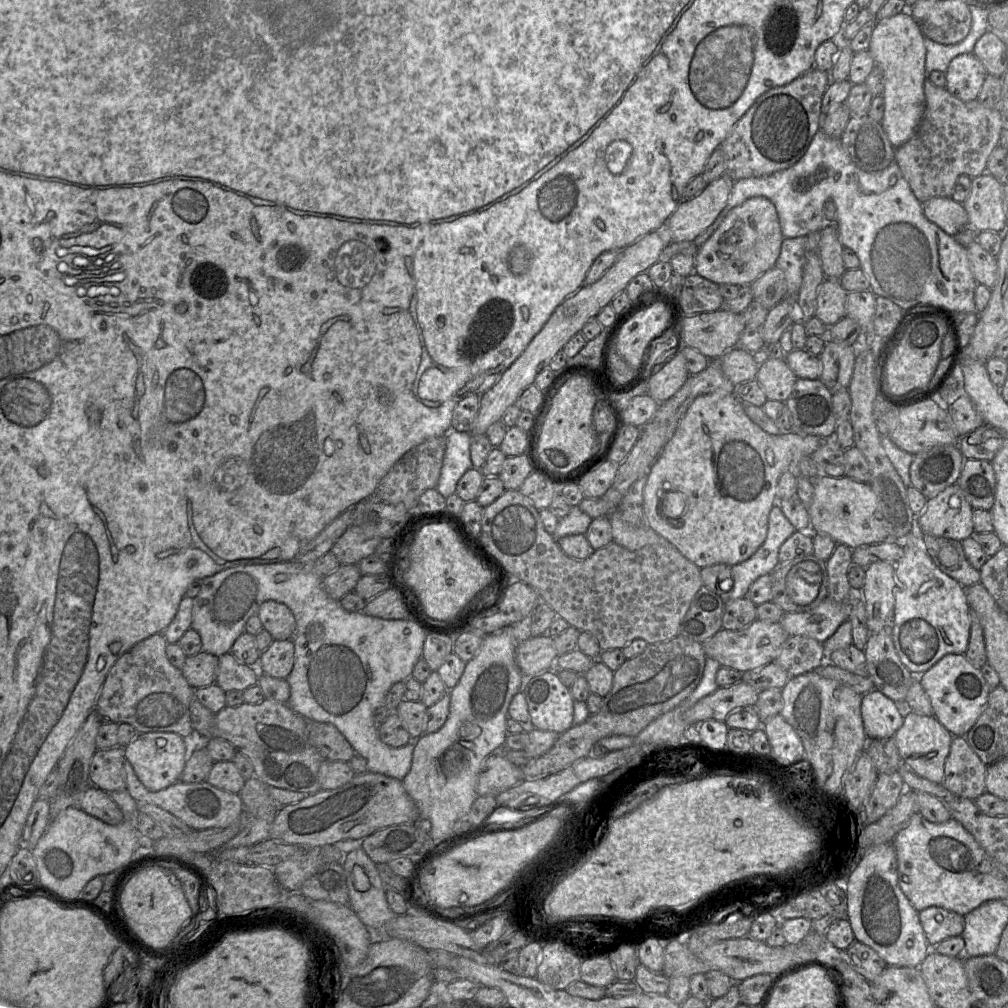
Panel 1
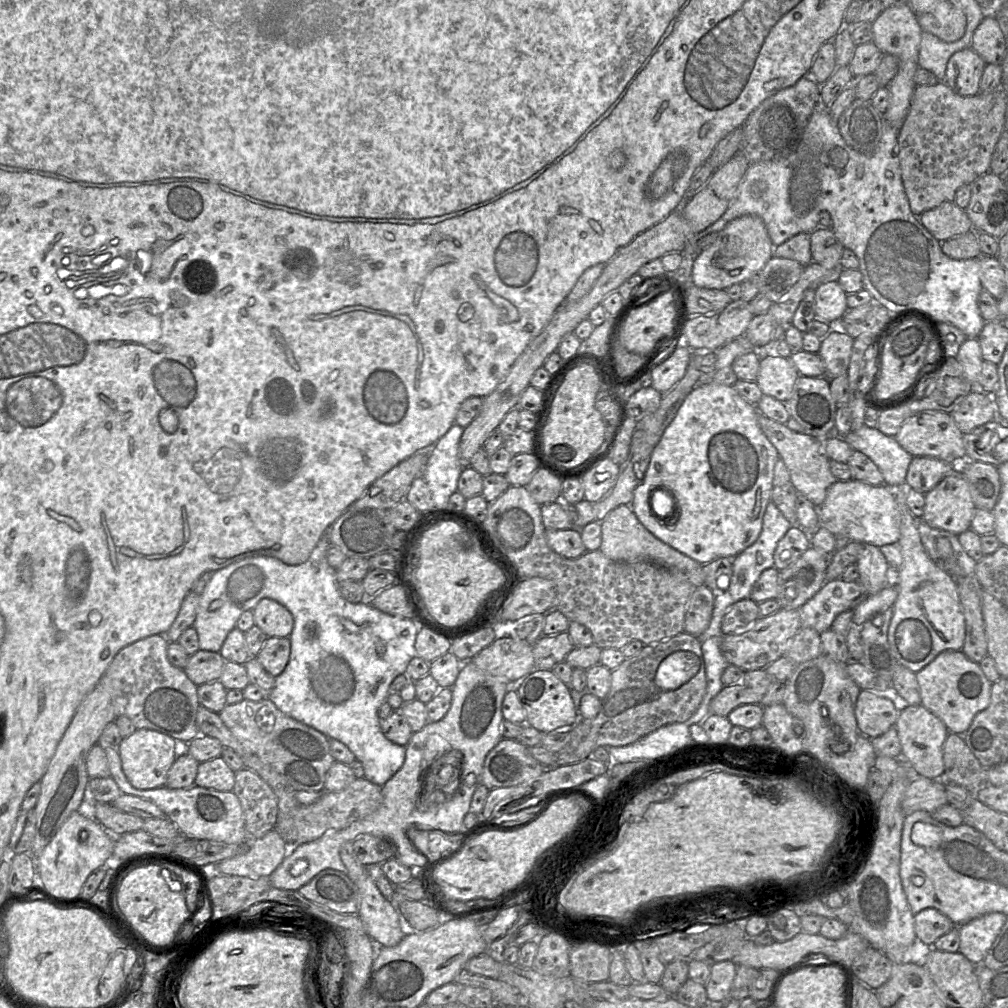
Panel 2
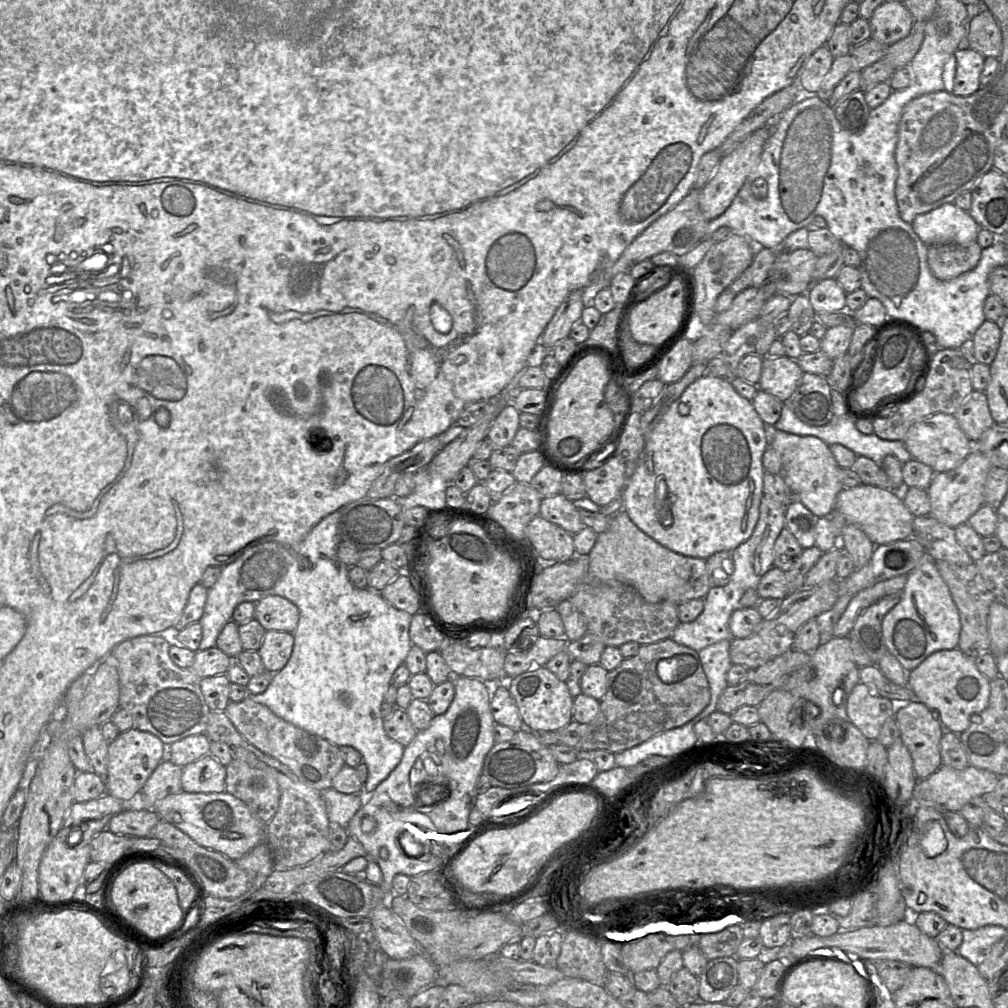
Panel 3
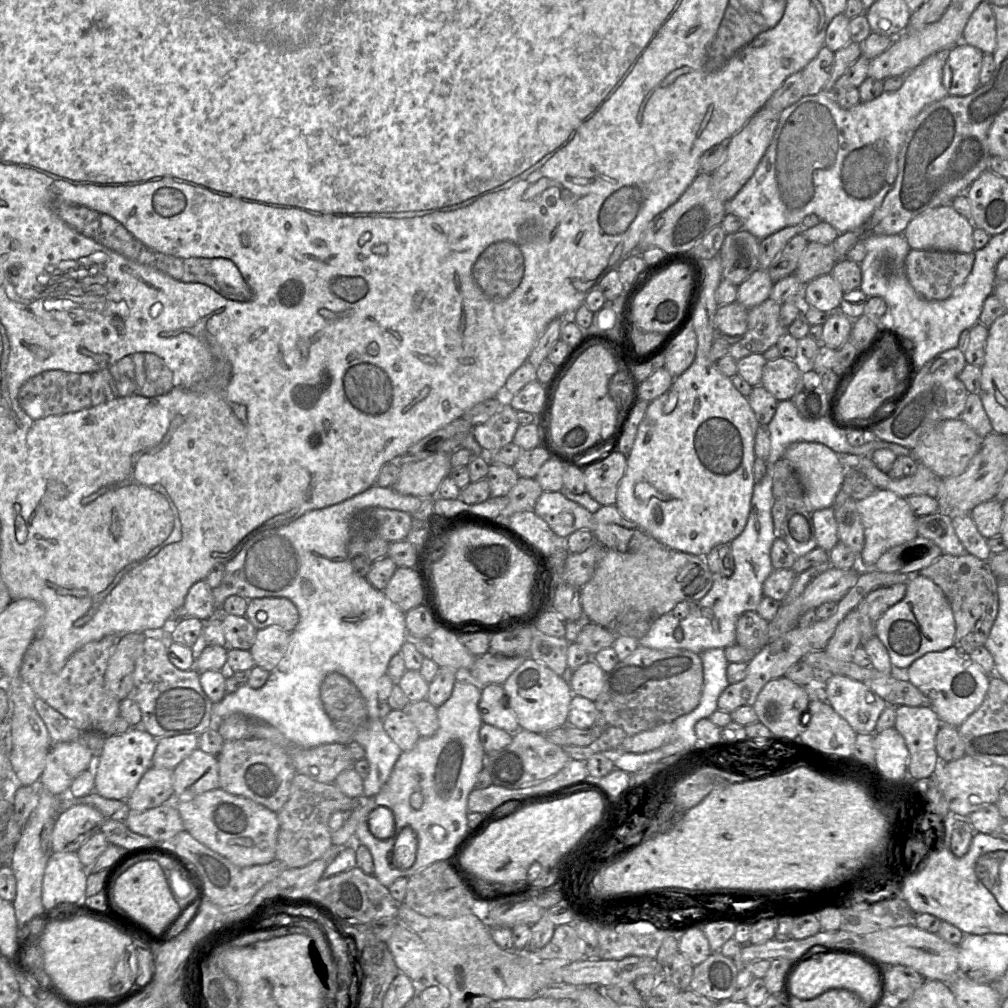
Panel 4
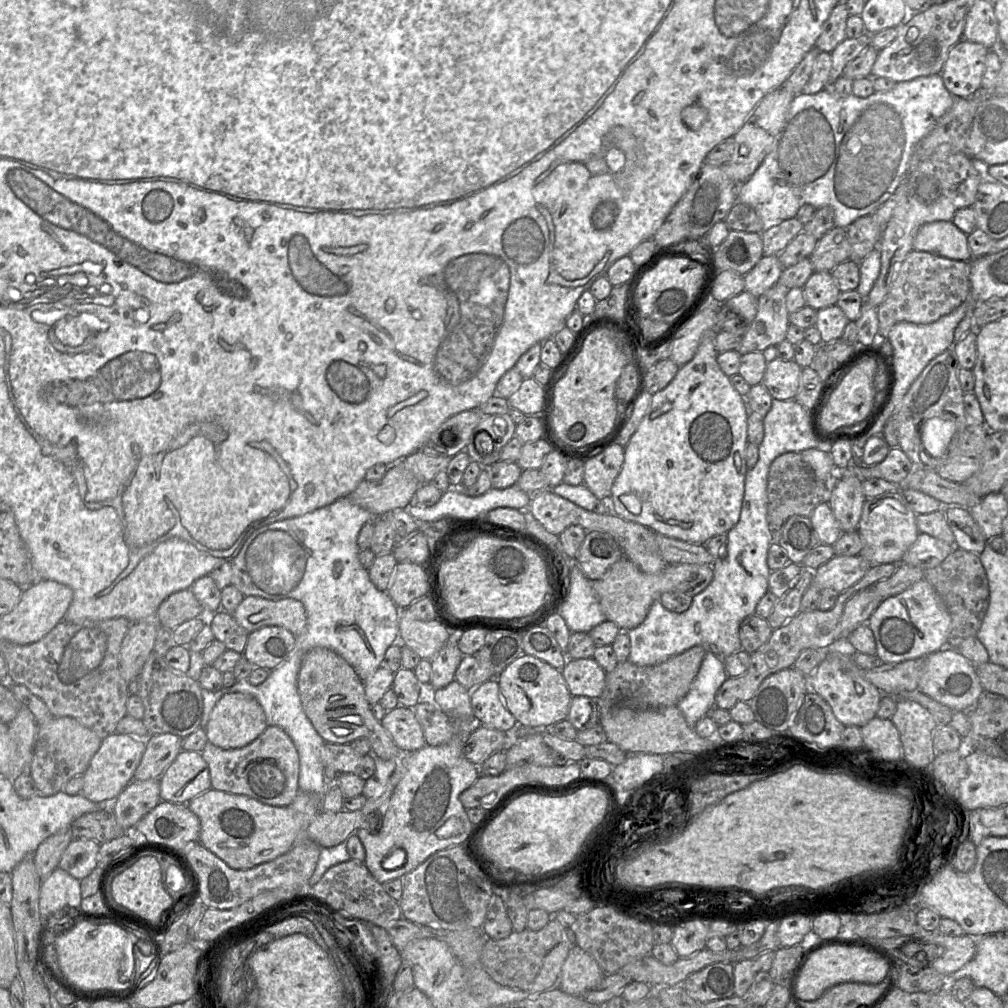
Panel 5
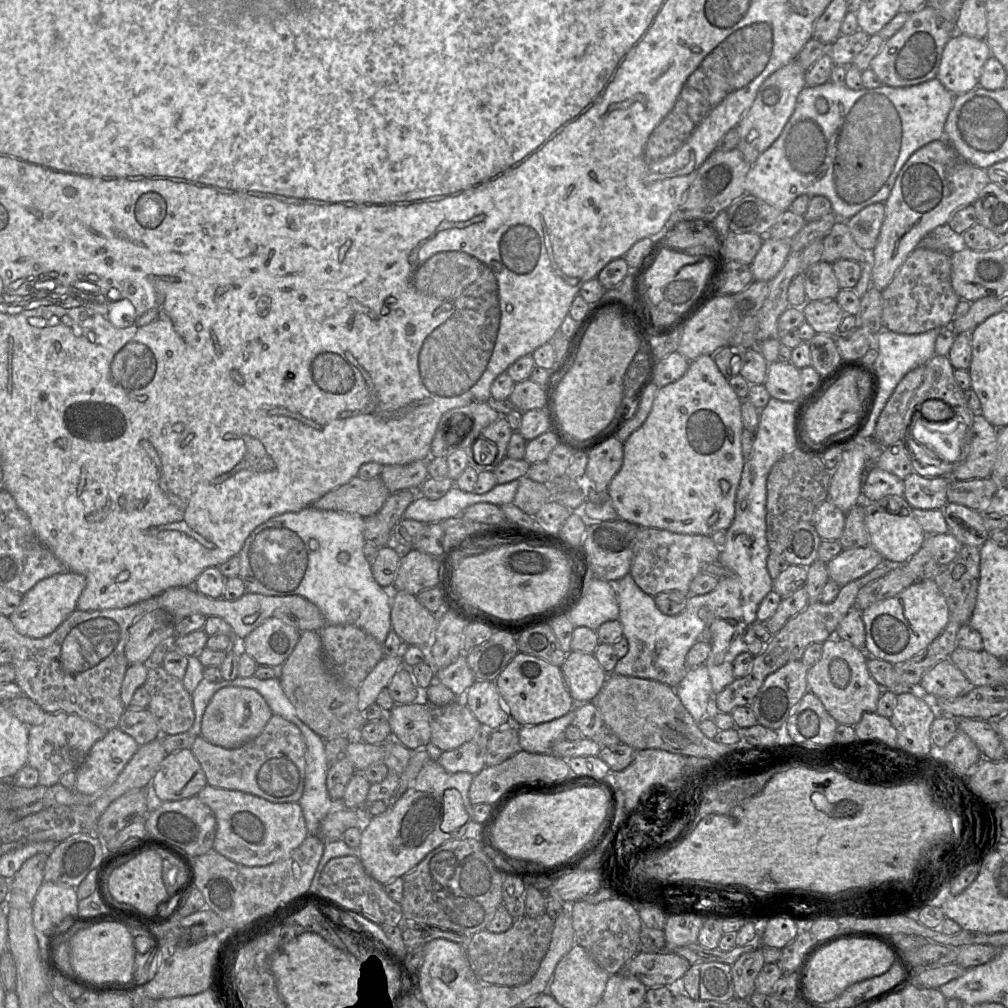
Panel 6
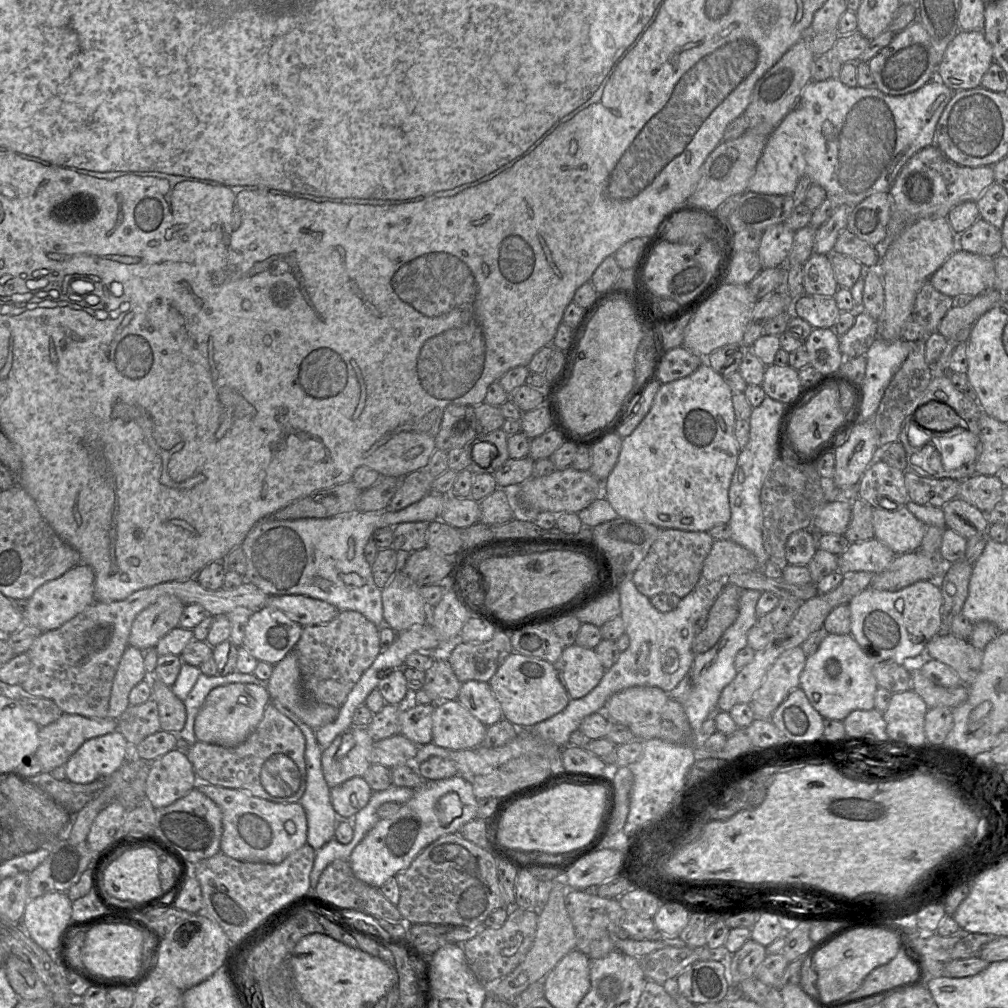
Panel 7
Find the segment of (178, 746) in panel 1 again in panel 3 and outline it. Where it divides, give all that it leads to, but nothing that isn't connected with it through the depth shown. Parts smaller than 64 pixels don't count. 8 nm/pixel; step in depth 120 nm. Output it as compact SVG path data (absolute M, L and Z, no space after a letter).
M139 729L121 733L108 748L106 794L124 802L137 801L151 774L166 759L166 747L158 737Z

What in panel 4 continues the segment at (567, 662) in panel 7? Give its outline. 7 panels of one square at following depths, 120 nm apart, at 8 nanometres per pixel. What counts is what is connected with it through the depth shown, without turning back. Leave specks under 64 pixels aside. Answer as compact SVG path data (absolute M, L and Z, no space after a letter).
M591 658L570 675L570 687L574 695L595 702L602 691L605 672Z

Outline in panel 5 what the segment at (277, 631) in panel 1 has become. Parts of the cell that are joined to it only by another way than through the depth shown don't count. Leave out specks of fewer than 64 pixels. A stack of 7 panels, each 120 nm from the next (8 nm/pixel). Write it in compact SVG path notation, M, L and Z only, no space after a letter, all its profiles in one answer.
M244 596L232 615L248 633L264 626L280 626L297 637L307 624L305 607L294 598L270 600Z

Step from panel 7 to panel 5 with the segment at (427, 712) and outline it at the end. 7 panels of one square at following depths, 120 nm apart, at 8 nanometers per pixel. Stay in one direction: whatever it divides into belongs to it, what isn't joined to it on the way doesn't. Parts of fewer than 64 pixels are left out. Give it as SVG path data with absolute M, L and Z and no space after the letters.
M397 706L387 711L381 724L402 753L414 753L426 745L413 708Z

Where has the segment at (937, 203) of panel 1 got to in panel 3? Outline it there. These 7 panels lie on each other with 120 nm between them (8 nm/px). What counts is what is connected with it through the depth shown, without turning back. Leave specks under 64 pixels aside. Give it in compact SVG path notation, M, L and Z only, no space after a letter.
M946 203L911 223L914 232L927 245L967 245L977 239L980 226L967 212L954 203Z

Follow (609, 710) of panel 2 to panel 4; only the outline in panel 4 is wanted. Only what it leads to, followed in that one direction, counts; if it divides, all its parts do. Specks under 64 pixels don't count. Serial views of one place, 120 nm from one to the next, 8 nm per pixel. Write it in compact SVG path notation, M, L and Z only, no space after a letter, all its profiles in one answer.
M639 645L631 655L605 672L602 691L595 700L595 723L587 728L595 731L593 745L614 756L620 752L620 745L626 738L664 723L672 723L678 717L692 712L700 703L702 686L703 664L699 654L683 649L656 650Z

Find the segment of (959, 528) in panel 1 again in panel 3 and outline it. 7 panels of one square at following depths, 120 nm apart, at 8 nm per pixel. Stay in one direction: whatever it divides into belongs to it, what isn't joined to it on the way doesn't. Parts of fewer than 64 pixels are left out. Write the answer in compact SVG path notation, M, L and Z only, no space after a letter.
M972 450L955 469L935 473L926 489L930 500L930 515L951 528L968 523L969 518L985 505L984 487L991 467L990 460L984 454Z

